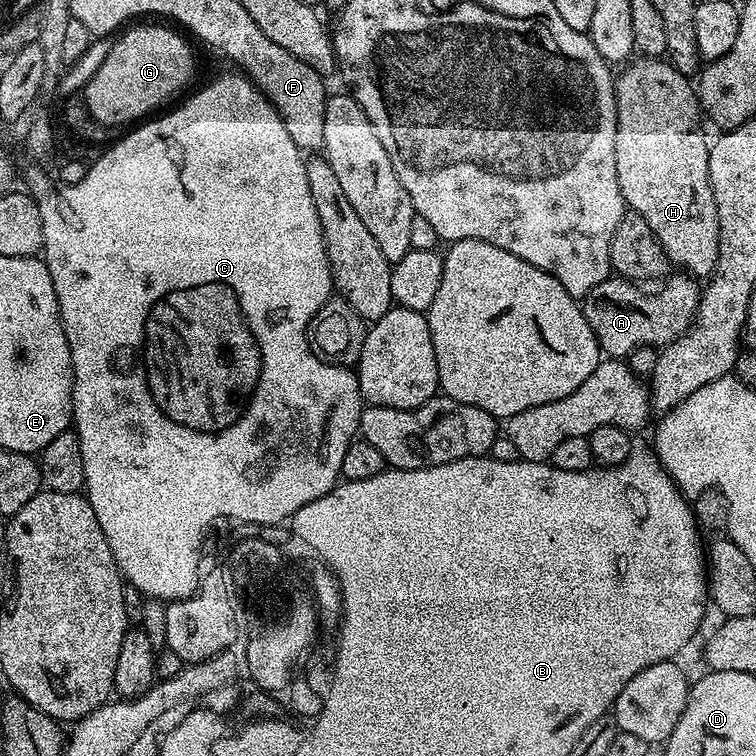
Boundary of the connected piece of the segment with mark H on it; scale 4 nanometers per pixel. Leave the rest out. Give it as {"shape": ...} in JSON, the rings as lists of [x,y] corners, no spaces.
{"shape":[[[640,58],[637,61],[637,64],[629,63],[623,69],[625,72],[621,76],[619,73],[615,81],[618,186],[622,190],[625,205],[646,218],[650,230],[654,230],[654,238],[658,238],[669,261],[693,278],[707,278],[718,262],[720,231],[714,190],[710,190],[710,140],[704,137],[704,128],[700,125],[702,109],[698,92],[693,81],[683,76],[671,62],[660,58]]]}

